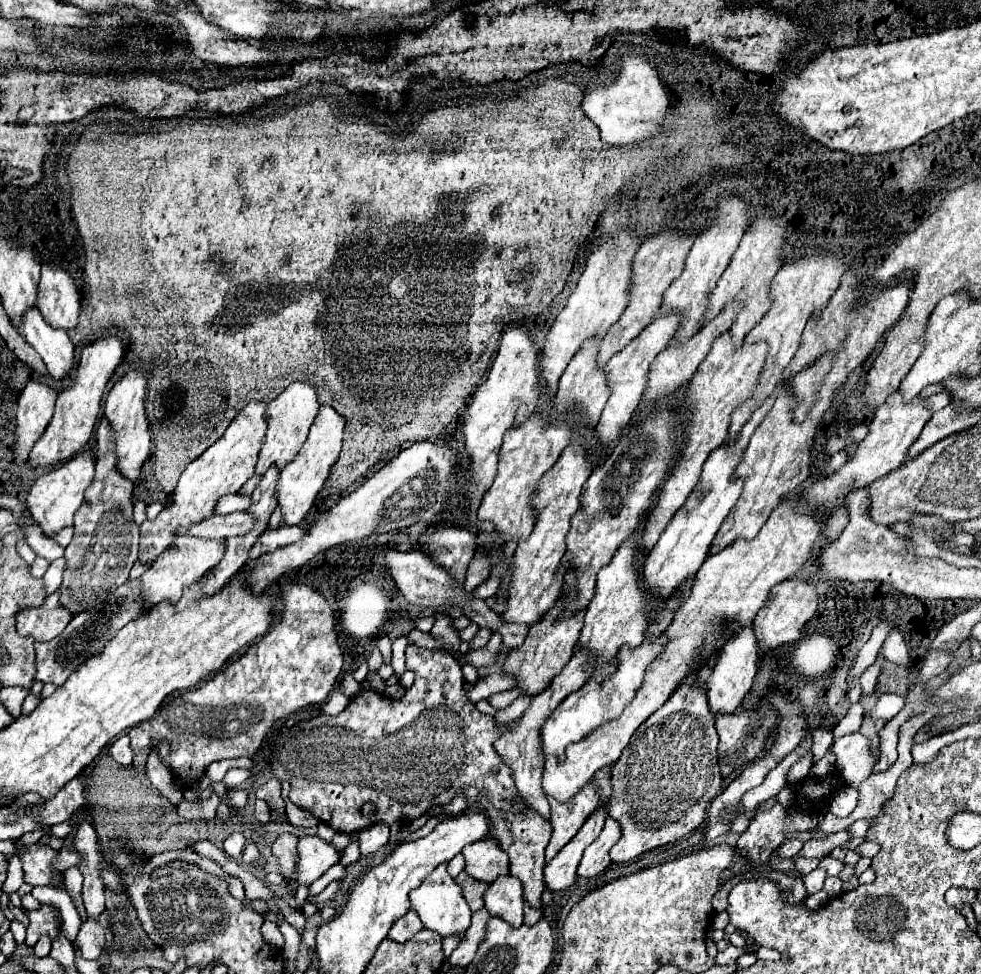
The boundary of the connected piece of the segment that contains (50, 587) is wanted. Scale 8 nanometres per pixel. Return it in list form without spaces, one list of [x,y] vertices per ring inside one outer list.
[[[61,557],[61,559],[55,559],[55,561],[51,561],[51,565],[49,565],[47,573],[43,575],[43,581],[45,581],[45,591],[47,591],[47,595],[51,595],[51,593],[55,593],[55,591],[59,589],[59,585],[61,585],[61,579],[63,579],[63,571],[65,571],[65,559],[63,559],[63,557]]]

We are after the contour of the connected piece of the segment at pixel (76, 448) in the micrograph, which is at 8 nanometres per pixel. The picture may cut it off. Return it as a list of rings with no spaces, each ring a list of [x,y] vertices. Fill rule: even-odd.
[[[103,335],[103,337],[83,345],[81,359],[79,359],[79,365],[75,367],[71,385],[59,393],[57,405],[55,405],[55,415],[49,421],[43,437],[31,449],[29,463],[33,467],[65,461],[65,459],[77,455],[87,445],[87,441],[91,439],[93,427],[97,423],[105,385],[107,385],[109,377],[113,375],[115,367],[121,363],[121,359],[125,355],[125,347],[127,345],[119,335]]]

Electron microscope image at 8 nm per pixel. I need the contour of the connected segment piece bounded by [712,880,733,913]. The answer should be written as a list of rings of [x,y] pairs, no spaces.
[[[730,880],[727,883],[725,883],[713,896],[712,906],[716,913],[721,913],[727,910],[727,898],[732,887],[733,884]]]

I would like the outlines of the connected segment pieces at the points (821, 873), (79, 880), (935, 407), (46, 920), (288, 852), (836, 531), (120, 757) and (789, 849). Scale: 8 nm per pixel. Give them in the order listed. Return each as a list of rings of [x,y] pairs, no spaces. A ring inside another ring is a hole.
[[[820,868],[803,877],[807,894],[813,894],[823,888],[826,872]]]
[[[69,867],[69,869],[65,871],[65,883],[69,885],[69,896],[73,900],[81,922],[86,921],[88,916],[81,898],[81,885],[83,885],[83,875],[81,875],[81,871],[79,871],[77,867]]]
[[[940,392],[928,398],[927,407],[929,407],[929,409],[931,409],[931,411],[934,413],[943,409],[949,403],[950,395],[946,392]]]
[[[41,905],[41,909],[37,911],[23,911],[29,917],[29,925],[27,925],[27,939],[25,943],[29,947],[33,947],[37,943],[37,939],[47,933],[51,939],[57,937],[57,923],[59,923],[59,911],[53,905]]]
[[[281,833],[275,843],[271,845],[273,855],[279,859],[281,871],[285,875],[285,879],[289,879],[295,871],[295,863],[297,863],[297,837],[289,835],[289,833]]]
[[[845,507],[835,509],[835,511],[833,511],[833,515],[829,517],[827,525],[825,525],[823,537],[825,537],[827,541],[835,541],[835,537],[837,537],[837,535],[841,535],[841,531],[845,529],[845,525],[849,523],[847,519],[849,519],[849,515],[847,515],[847,509],[845,509]]]
[[[121,735],[117,737],[111,745],[109,745],[109,755],[121,763],[121,765],[131,765],[133,763],[133,751],[129,747],[129,737],[127,735]]]
[[[787,839],[787,841],[783,841],[781,843],[781,847],[777,849],[777,851],[773,851],[773,855],[771,857],[775,857],[775,855],[779,855],[779,857],[783,857],[783,859],[791,859],[793,855],[797,855],[799,851],[801,851],[801,847],[803,847],[805,843],[801,841],[801,839]]]

